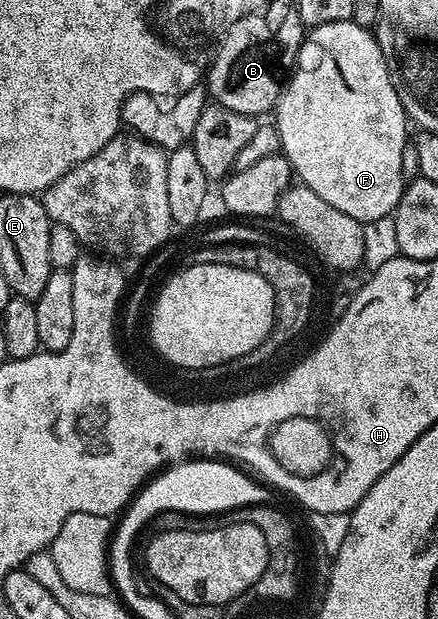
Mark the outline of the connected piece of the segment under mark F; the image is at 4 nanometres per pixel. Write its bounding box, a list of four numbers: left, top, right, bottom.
[275,22,407,223]

